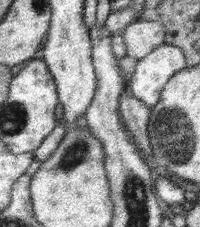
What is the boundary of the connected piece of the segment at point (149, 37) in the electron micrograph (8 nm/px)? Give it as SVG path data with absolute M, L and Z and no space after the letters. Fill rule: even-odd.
M138 19L128 25L120 35L123 37L127 56L144 59L166 42L165 26L158 21Z

